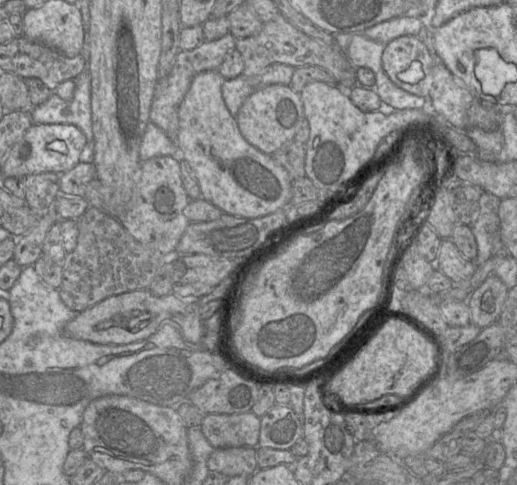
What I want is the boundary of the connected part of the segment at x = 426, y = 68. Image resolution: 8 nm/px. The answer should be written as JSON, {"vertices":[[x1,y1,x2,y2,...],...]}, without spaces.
{"vertices":[[405,35,385,45,382,67,391,81,401,89,428,98,432,84,434,57,417,37]]}

